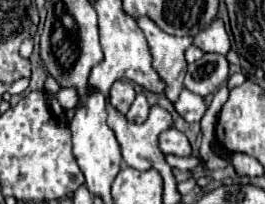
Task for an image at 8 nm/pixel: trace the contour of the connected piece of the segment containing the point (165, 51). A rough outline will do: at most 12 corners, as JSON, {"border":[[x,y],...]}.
{"border":[[151,19],[137,25],[151,47],[153,67],[175,101],[187,71],[191,37],[173,37]]}

